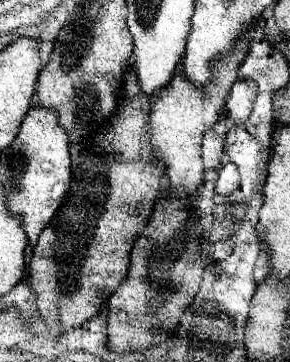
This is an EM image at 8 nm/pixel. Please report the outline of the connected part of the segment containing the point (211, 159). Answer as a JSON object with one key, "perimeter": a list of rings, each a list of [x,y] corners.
{"perimeter":[[[217,126],[217,128],[211,128],[203,136],[201,148],[203,148],[203,162],[205,162],[207,170],[215,170],[215,168],[221,166],[221,156],[223,156],[221,152],[223,152],[223,142],[225,142],[225,138],[221,138],[223,130],[225,128]]]}

